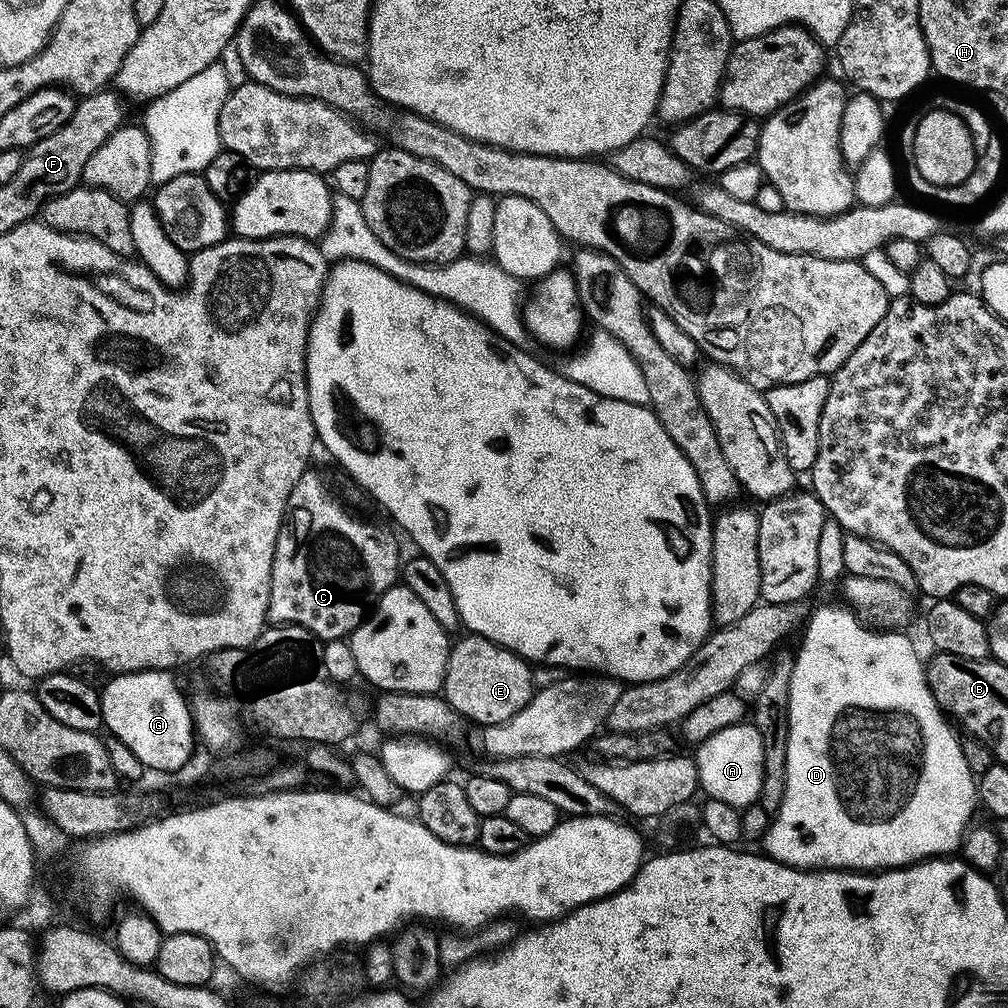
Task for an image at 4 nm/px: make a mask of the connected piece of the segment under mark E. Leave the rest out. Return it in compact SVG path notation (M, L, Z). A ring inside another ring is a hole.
M464 634L457 644L455 641L449 647L442 695L448 705L456 711L457 717L464 719L465 716L466 719L480 724L479 726L504 724L510 718L514 718L514 714L518 714L518 710L522 710L532 701L534 695L532 671L529 661L514 654L508 648L503 648L502 645L495 644L493 640L487 640L484 636Z

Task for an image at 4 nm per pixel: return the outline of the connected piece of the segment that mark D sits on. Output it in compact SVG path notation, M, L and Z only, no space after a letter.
M824 604L816 613L813 611L806 620L808 629L804 632L804 641L794 652L788 703L790 738L786 746L786 790L782 806L774 814L773 820L776 821L764 836L763 851L779 864L805 870L887 870L907 868L929 858L951 857L955 853L952 851L963 845L964 833L973 823L976 808L978 810L978 780L970 766L966 766L966 758L962 758L961 737L952 733L953 725L936 704L928 685L925 661L920 661L915 646L903 636L905 633L900 630L875 631L861 623L852 608L841 607Z

